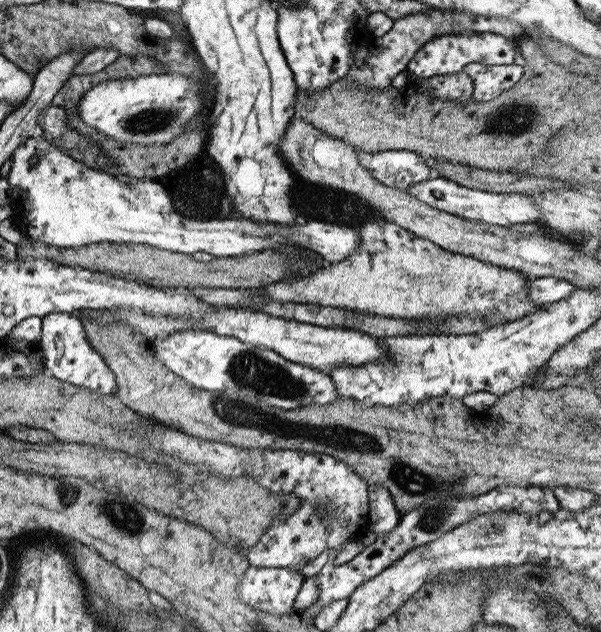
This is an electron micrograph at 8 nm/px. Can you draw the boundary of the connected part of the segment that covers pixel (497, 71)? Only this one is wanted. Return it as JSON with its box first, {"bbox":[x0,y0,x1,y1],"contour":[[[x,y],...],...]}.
{"bbox":[463,63,524,102],"contour":[[[470,63],[464,66],[463,71],[473,78],[473,100],[486,102],[496,98],[502,91],[512,88],[524,72],[523,66],[485,65]]]}

